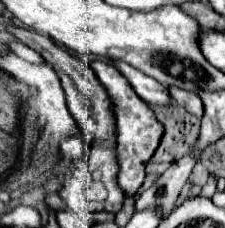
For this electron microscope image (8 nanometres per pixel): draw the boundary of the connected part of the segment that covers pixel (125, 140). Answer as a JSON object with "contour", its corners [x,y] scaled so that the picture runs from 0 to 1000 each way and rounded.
{"contour":[[[404,259],[396,294],[422,311],[431,346],[493,408],[493,425],[511,425],[511,461],[529,461],[529,478],[520,478],[520,583],[529,592],[520,592],[520,636],[511,636],[511,697],[529,724],[520,811],[573,864],[573,855],[600,855],[609,829],[636,811],[644,732],[653,732],[662,697],[680,689],[680,671],[698,662],[698,645],[724,610],[733,557],[698,531],[671,469],[600,408],[600,390],[573,373],[573,355],[502,285],[440,268],[440,259]]]}

